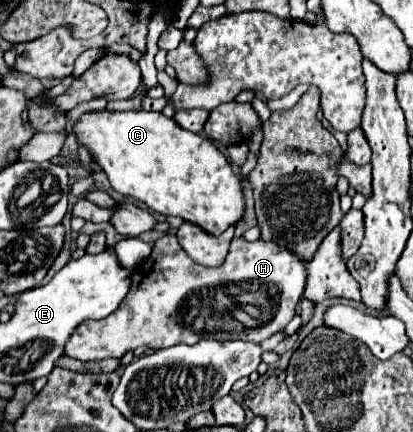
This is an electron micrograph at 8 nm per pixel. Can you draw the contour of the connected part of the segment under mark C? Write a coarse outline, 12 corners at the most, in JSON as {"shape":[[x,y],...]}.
{"shape":[[145,110],[73,132],[119,194],[213,236],[243,186],[209,138]]}

